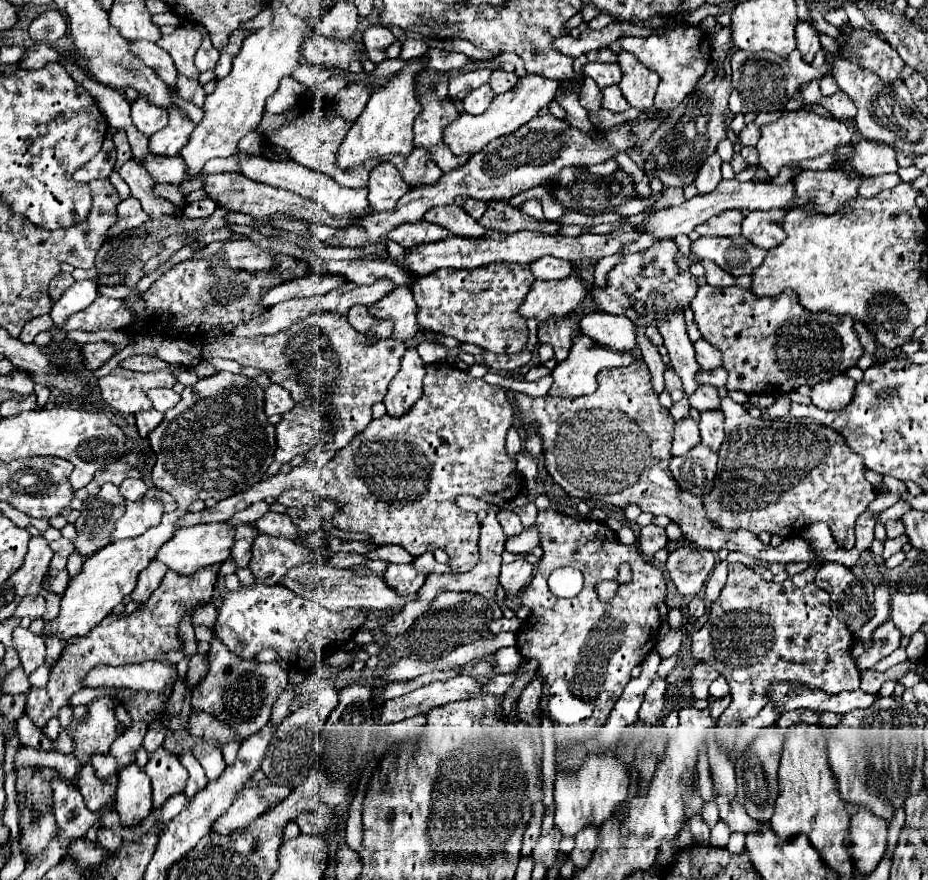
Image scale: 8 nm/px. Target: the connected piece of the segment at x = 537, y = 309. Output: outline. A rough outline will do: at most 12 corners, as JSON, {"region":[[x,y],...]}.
{"region":[[575,273],[535,281],[519,307],[543,325],[579,307],[585,287]]}

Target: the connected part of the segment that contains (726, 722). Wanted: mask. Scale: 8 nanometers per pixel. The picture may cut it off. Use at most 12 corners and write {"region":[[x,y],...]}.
{"region":[[729,563],[693,657],[727,679],[719,745],[773,681],[859,687],[853,635],[813,579]]}

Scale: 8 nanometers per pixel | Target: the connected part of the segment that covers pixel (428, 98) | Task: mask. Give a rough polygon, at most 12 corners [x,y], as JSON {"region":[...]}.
{"region":[[429,91],[419,101],[415,145],[425,147],[443,173],[467,163],[441,141],[459,115],[451,99]]}

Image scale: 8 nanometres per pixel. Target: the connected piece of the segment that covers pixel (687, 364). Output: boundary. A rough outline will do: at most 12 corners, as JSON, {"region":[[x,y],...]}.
{"region":[[683,313],[657,319],[671,367],[685,395],[699,387],[699,365]]}

